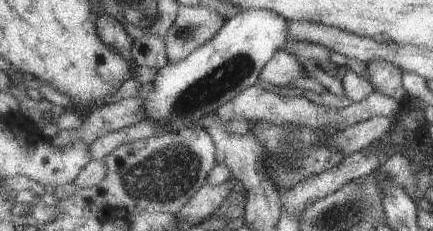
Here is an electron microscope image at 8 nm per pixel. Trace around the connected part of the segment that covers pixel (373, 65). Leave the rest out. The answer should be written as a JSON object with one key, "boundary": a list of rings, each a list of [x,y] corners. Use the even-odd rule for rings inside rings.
{"boundary":[[[375,60],[366,66],[369,72],[369,80],[375,86],[376,91],[389,97],[402,100],[406,91],[402,84],[403,70],[389,60]]]}

